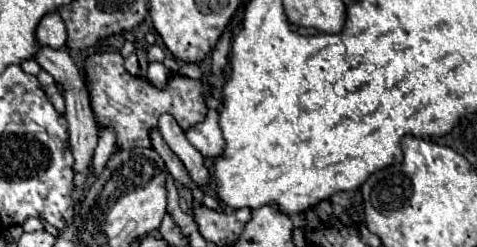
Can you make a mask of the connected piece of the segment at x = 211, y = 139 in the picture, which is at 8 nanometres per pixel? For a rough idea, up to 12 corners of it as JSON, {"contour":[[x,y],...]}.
{"contour":[[217,110],[185,130],[187,140],[207,158],[223,152]]}

